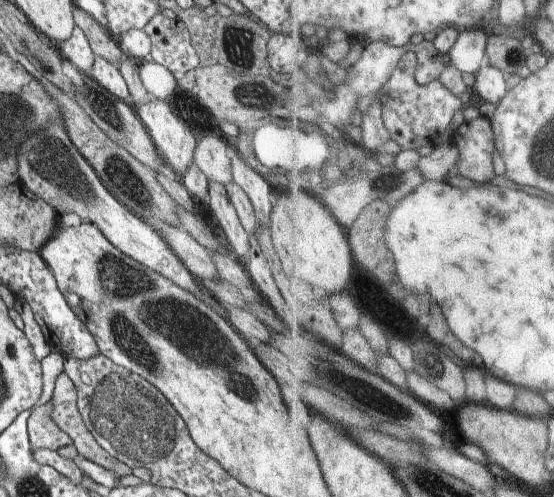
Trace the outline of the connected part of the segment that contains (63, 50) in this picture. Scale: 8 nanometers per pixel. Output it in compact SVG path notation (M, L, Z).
M78 25L74 26L70 39L56 43L62 58L68 59L81 73L89 75L94 63L95 53Z

